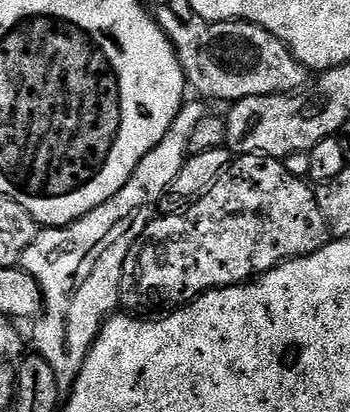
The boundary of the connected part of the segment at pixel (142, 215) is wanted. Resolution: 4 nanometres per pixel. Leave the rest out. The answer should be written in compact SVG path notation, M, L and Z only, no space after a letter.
M199 100L191 101L181 105L180 114L174 119L170 131L166 131L162 143L155 145L141 159L134 175L130 175L126 187L122 187L118 195L69 225L41 228L30 247L26 247L22 268L38 283L44 296L44 308L38 321L40 326L36 329L35 352L54 367L61 394L71 393L100 328L117 312L124 265L144 234L144 228L153 220L162 195L170 183L174 183L174 175L182 171L190 156L190 135L206 114Z

